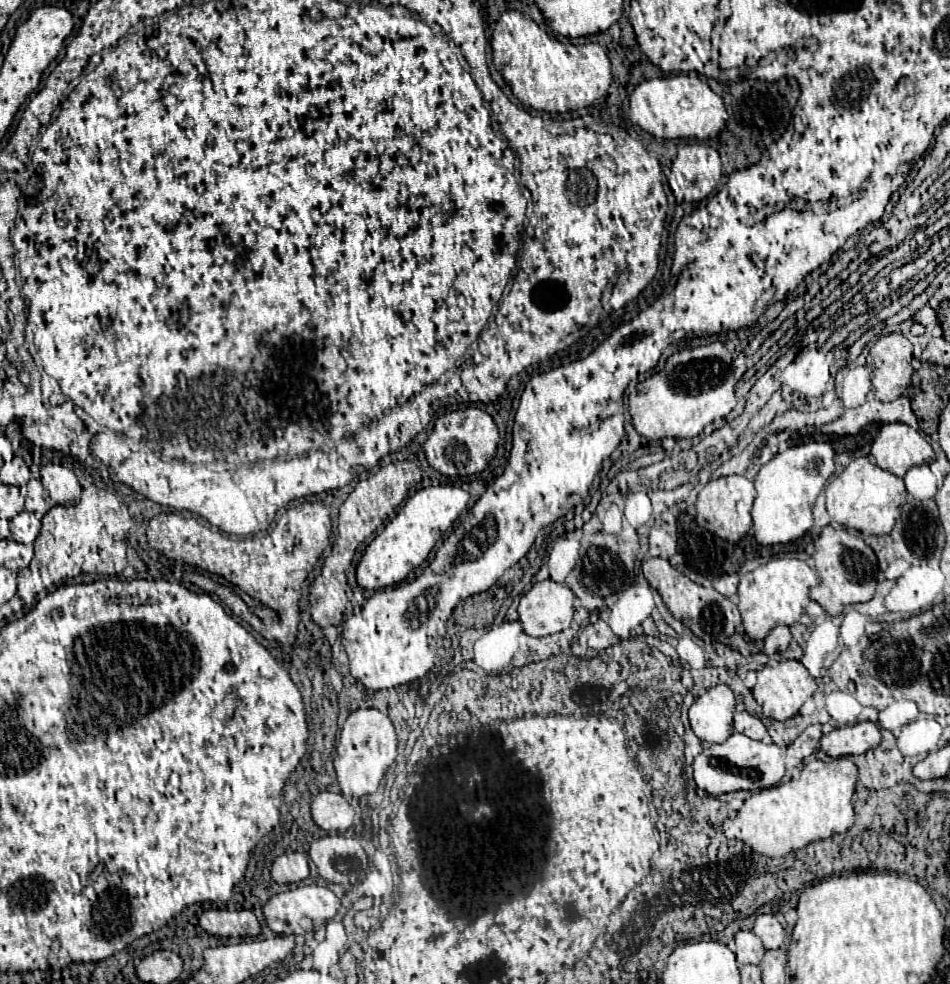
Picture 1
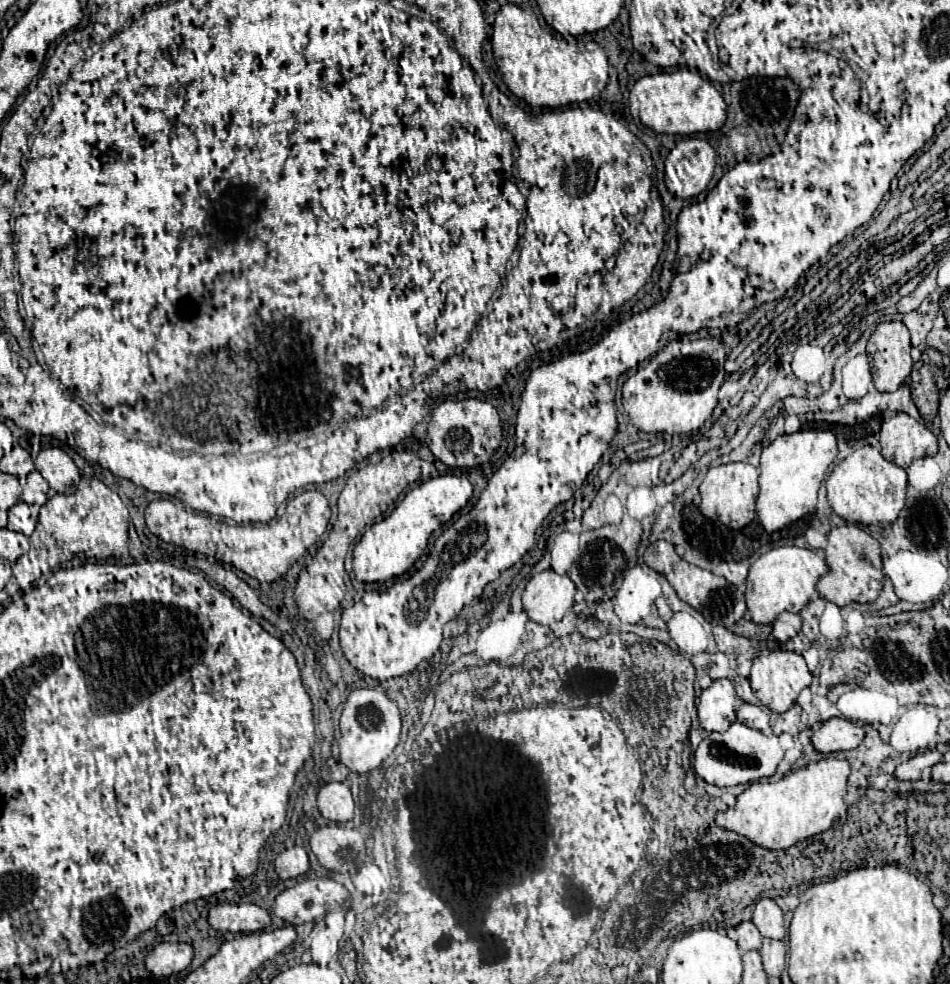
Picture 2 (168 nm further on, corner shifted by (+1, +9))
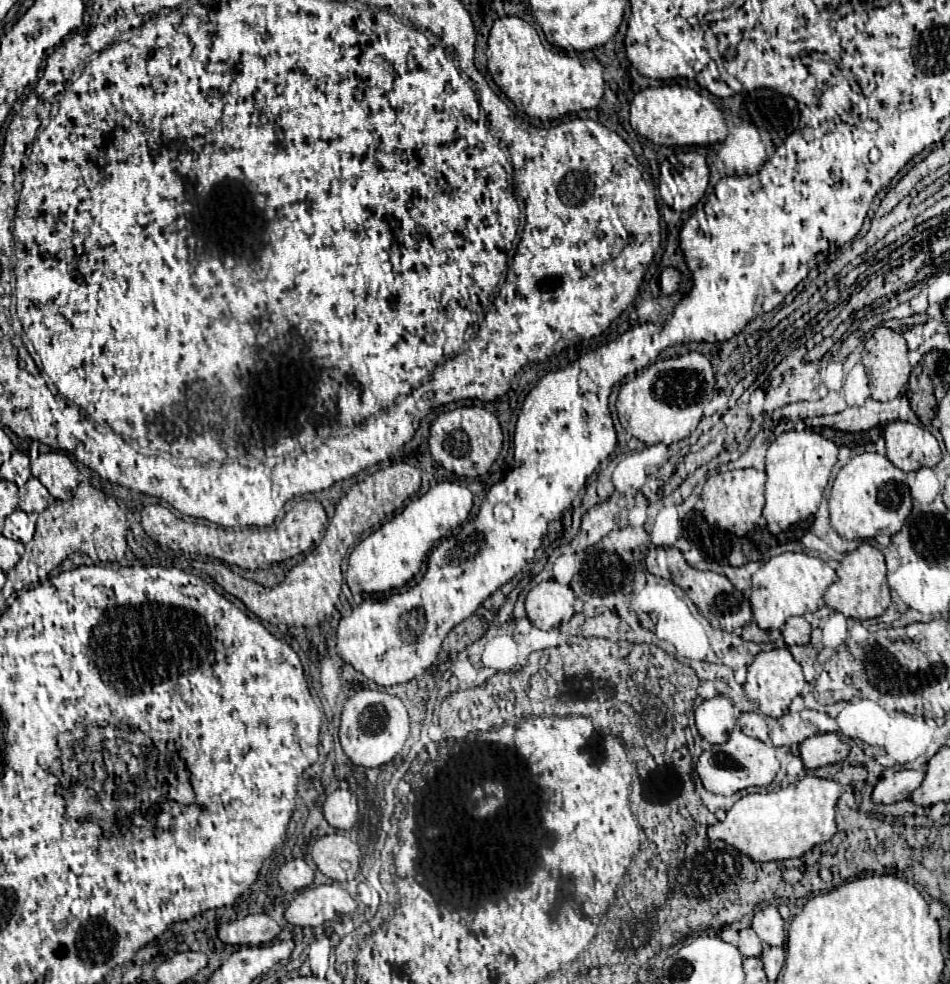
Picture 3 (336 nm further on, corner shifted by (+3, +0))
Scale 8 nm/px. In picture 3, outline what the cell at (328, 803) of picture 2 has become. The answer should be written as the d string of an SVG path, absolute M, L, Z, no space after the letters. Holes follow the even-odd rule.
M337 789L323 803L323 817L335 829L349 831L357 821L357 799L349 791Z

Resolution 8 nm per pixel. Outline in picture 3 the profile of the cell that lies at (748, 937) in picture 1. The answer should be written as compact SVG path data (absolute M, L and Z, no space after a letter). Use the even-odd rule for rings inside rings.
M741 929L739 931L739 945L737 949L741 951L743 957L759 957L761 953L761 941L753 929Z

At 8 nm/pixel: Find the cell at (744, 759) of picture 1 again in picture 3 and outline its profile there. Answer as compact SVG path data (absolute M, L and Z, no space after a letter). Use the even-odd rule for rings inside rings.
M735 727L729 735L729 741L723 745L711 745L709 749L705 749L697 761L697 773L699 779L703 783L703 787L711 793L719 793L719 795L733 795L741 789L759 785L759 787L767 787L775 775L779 771L779 759L775 755L775 747L773 745L765 745L759 739L753 739L749 735L745 735L739 727Z

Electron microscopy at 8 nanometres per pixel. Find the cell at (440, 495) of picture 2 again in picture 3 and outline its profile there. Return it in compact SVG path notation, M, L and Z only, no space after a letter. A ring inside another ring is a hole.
M443 481L431 487L425 495L413 497L403 513L381 525L351 551L345 574L351 593L381 593L403 587L421 569L433 543L469 517L471 505L473 495L460 482Z

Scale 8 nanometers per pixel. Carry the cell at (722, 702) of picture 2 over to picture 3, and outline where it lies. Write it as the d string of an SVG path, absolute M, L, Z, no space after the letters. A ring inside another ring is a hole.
M715 695L709 701L703 701L695 709L695 725L699 735L709 743L723 743L727 741L729 733L735 727L735 707L731 699L723 695Z

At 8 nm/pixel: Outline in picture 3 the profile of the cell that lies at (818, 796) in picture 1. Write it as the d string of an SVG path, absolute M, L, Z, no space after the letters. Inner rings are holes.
M805 775L801 781L779 791L753 793L741 797L729 811L725 821L709 827L711 839L721 839L753 861L777 861L801 857L819 843L827 843L835 831L835 805L843 787L833 779Z

